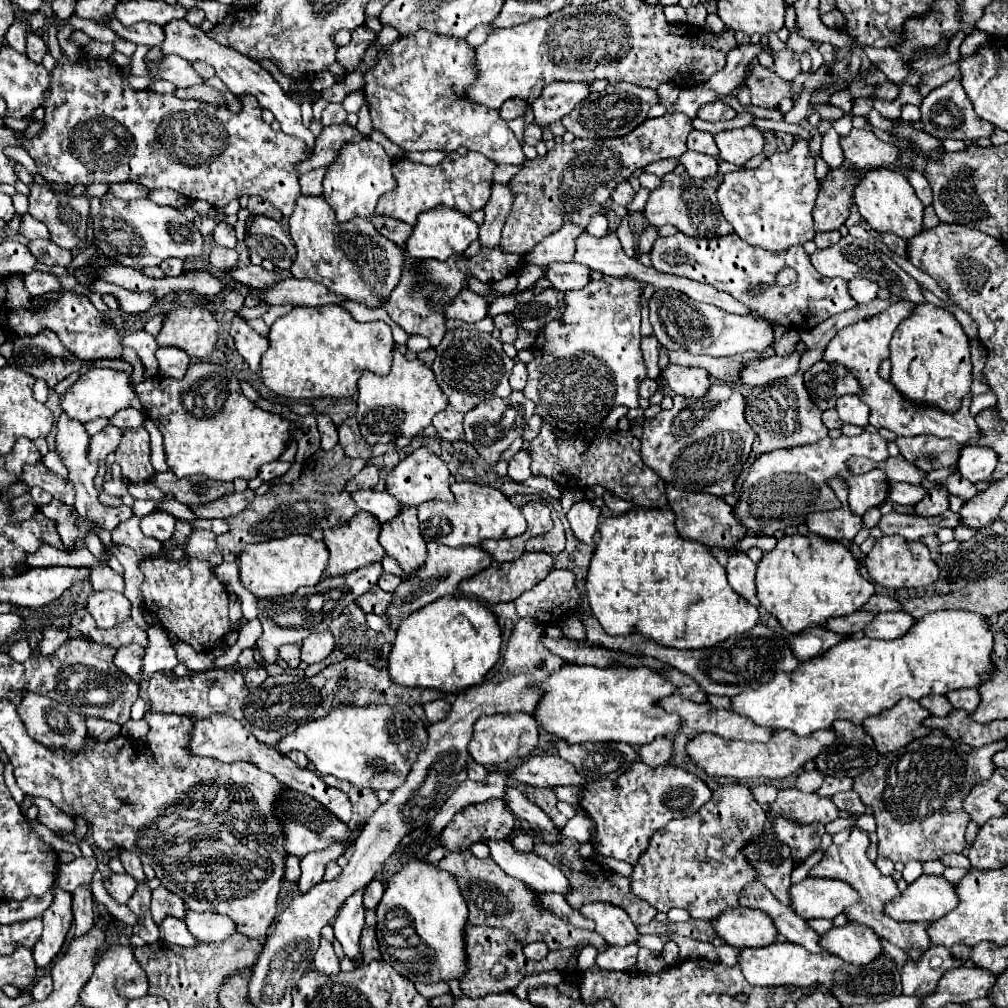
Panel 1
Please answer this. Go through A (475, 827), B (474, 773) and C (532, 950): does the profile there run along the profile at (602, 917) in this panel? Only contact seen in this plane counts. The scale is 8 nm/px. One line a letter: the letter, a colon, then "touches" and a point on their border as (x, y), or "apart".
A: apart
B: apart
C: apart

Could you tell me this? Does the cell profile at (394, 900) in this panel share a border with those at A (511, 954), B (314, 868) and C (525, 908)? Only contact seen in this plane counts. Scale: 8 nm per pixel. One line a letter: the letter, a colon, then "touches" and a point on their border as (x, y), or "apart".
A: touches (465, 953)
B: apart
C: touches (459, 889)

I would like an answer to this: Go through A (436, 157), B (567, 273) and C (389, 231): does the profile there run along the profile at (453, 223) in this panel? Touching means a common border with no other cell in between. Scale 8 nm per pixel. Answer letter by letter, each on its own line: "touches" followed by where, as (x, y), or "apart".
A: apart
B: apart
C: touches (407, 237)

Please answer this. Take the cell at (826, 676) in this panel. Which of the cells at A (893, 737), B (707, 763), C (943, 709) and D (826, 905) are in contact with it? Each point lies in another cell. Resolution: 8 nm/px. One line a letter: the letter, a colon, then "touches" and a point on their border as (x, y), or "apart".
A: touches (889, 708)
B: touches (801, 735)
C: touches (931, 695)
D: apart

